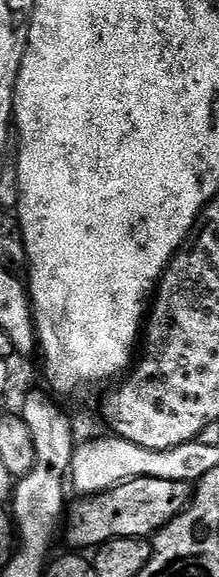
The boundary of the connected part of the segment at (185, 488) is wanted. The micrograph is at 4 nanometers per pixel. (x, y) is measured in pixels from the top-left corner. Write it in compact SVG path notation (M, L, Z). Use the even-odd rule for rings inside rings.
M152 477L132 478L114 489L104 490L94 496L79 496L78 502L69 506L64 517L64 537L74 551L93 550L99 545L121 537L153 538L173 517L180 515L189 505L192 485L186 481Z

